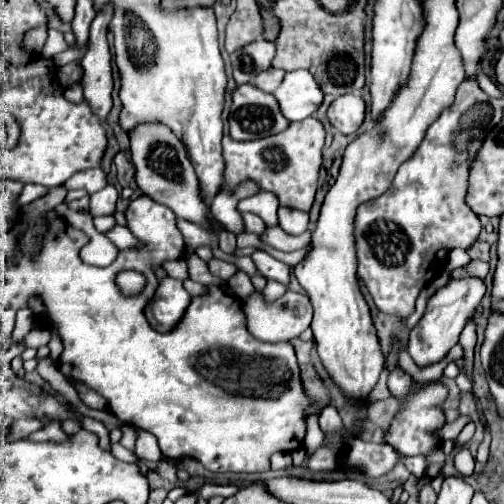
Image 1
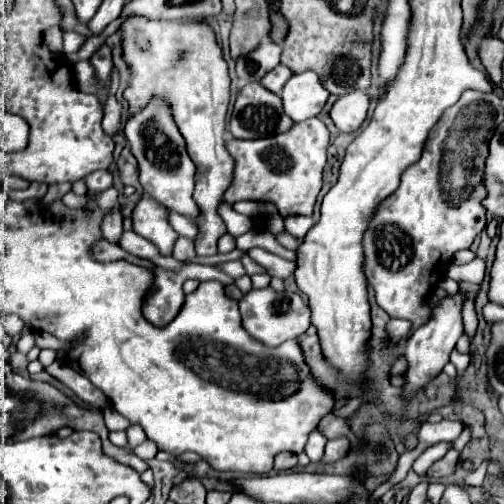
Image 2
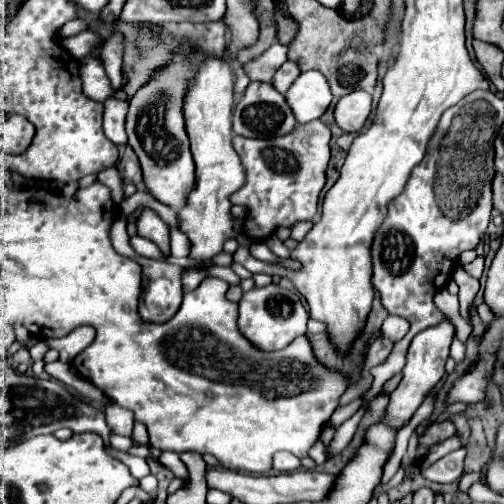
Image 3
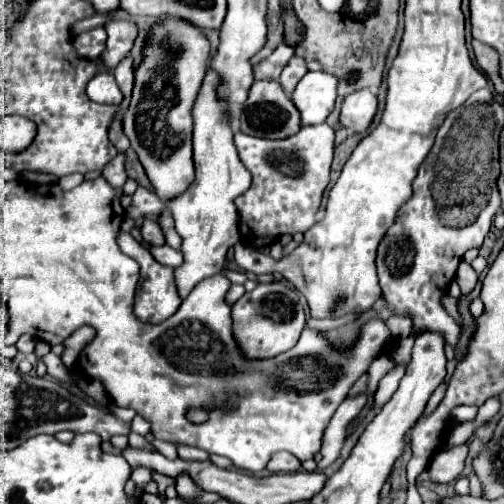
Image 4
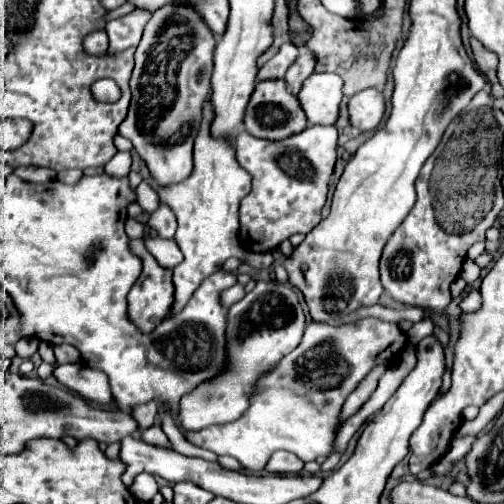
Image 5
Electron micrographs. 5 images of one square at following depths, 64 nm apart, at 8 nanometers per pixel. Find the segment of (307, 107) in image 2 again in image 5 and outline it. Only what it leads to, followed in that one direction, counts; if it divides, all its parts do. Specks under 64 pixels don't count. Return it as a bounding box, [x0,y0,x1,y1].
[298,72,342,124]

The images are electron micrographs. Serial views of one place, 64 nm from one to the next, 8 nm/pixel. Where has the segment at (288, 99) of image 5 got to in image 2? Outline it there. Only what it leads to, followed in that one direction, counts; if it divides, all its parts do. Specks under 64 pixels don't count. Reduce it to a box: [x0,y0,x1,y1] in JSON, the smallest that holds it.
[230,82,292,138]

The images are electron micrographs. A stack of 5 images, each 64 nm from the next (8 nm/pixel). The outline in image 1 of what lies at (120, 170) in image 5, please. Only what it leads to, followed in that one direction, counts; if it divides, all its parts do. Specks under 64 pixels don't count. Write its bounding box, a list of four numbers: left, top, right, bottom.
[64,168,108,194]

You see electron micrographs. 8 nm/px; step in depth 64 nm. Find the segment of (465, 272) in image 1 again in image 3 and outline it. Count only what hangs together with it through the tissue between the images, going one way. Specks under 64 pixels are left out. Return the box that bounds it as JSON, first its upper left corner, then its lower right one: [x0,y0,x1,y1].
[463,256,485,279]

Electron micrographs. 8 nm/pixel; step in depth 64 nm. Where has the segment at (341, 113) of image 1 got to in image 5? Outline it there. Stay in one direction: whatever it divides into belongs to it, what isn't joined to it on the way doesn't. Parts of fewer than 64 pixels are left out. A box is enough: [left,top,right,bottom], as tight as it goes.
[348,88,386,130]

